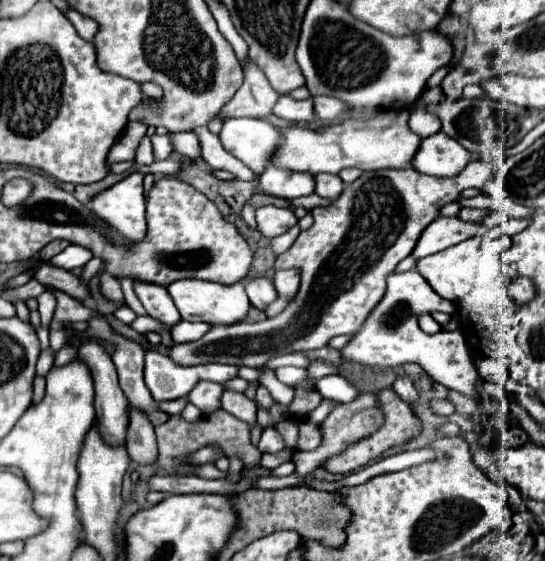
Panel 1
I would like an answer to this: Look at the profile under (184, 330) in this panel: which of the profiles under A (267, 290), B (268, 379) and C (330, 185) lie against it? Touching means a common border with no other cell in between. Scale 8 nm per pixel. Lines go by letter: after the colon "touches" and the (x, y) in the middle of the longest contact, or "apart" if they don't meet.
A: apart
B: apart
C: apart

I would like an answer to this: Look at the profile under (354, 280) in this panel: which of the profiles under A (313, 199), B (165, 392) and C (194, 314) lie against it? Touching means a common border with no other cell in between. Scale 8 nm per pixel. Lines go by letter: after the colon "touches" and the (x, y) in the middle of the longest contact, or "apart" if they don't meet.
A: touches (321, 206)
B: touches (200, 363)
C: touches (228, 324)

